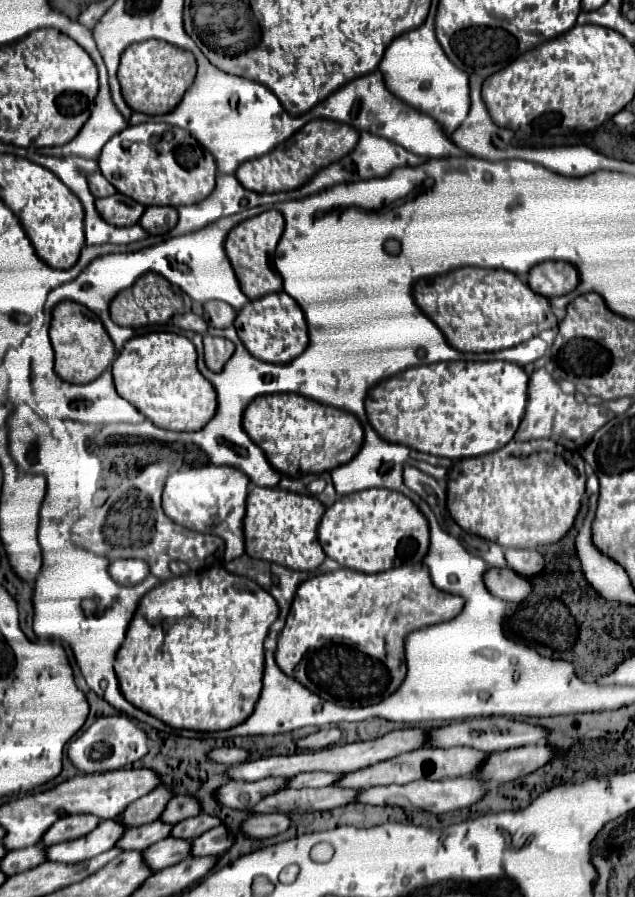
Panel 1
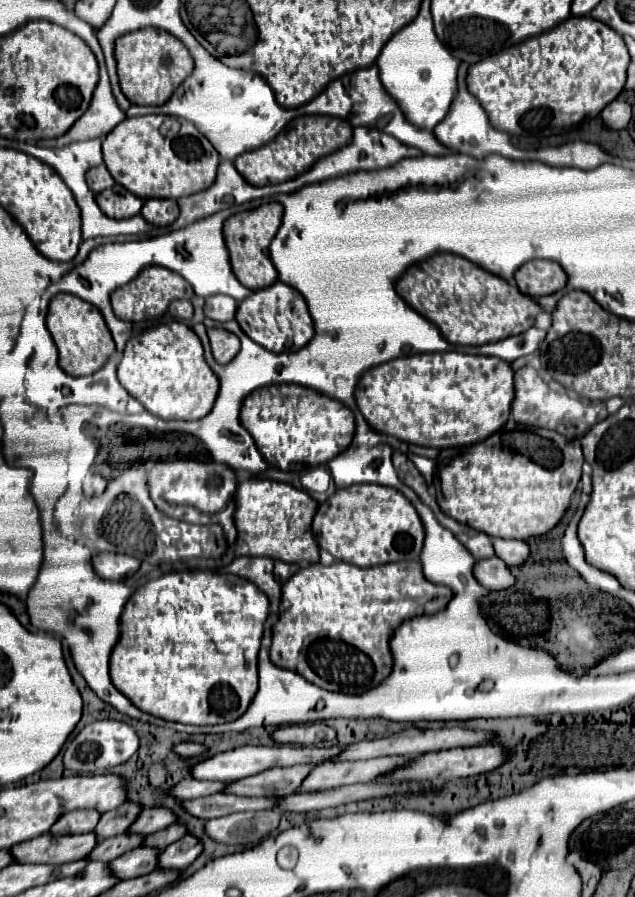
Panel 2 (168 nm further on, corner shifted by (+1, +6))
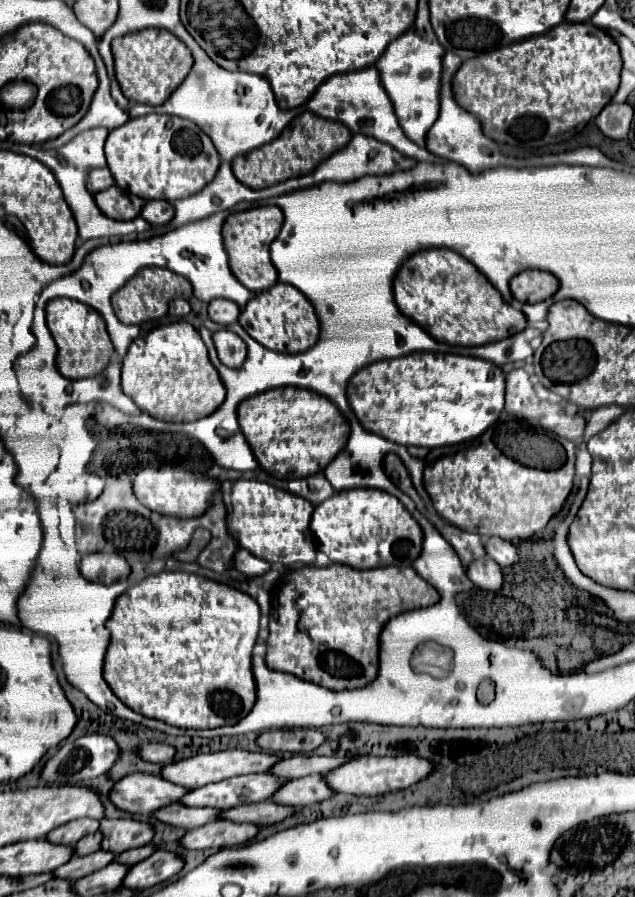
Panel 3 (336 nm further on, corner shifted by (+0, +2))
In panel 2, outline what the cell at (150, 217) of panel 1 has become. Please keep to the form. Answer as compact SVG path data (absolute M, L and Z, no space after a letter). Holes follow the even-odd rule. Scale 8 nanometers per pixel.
M147 199L141 215L153 223L153 225L171 225L179 217L177 201L159 201L159 199Z

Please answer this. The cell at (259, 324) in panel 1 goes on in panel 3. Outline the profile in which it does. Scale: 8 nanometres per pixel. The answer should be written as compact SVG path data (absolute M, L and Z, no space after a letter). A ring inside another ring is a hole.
M276 283L274 287L256 293L240 313L238 323L252 339L278 353L302 353L318 341L318 319L314 307L296 287L286 283Z

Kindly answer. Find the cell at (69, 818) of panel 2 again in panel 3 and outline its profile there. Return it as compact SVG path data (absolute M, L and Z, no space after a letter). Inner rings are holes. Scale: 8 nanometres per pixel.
M84 817L84 819L74 819L66 825L52 829L52 833L48 833L46 839L52 843L60 843L60 845L76 845L80 841L80 837L96 833L98 829L100 829L100 821Z

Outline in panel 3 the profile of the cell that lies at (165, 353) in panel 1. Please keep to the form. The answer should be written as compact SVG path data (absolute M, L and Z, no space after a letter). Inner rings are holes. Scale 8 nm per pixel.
M186 321L156 327L130 345L122 367L122 389L142 411L170 423L208 417L226 397L226 389L208 359L204 341Z

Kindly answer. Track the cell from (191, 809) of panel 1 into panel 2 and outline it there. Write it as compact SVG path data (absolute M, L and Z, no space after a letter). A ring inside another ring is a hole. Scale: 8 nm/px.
M165 807L143 809L139 813L139 817L135 819L135 823L131 823L127 833L139 833L139 835L147 837L149 833L157 833L157 831L161 831L173 823L175 823L175 815L171 809L165 809Z

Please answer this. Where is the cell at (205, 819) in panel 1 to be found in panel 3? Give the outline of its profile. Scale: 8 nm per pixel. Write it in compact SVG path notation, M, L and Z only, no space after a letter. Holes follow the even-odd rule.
M144 845L144 847L136 847L136 849L128 849L124 853L120 853L116 857L118 863L124 863L124 865L136 865L140 861L144 861L146 857L150 857L158 847L156 845Z

